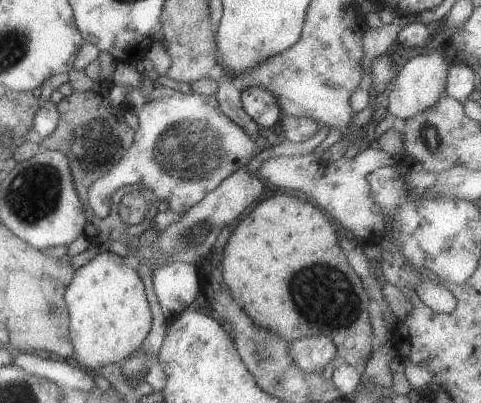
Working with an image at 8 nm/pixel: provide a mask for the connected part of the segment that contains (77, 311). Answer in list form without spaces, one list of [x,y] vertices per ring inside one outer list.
[[[112,251],[101,252],[85,265],[76,268],[63,293],[68,312],[68,336],[70,338],[75,361],[82,369],[94,374],[105,364],[119,363],[138,350],[149,332],[153,322],[147,305],[145,290],[139,276],[122,257]]]

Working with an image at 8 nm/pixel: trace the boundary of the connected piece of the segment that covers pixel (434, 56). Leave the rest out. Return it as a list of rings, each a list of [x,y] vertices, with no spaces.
[[[437,50],[410,58],[401,66],[395,77],[393,89],[387,96],[386,112],[389,112],[394,118],[407,120],[407,118],[427,110],[427,108],[431,108],[433,103],[437,102],[440,95],[445,91],[448,71],[445,58]]]

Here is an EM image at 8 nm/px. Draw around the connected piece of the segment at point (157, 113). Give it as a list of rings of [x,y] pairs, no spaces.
[[[156,82],[148,83],[141,90],[127,88],[124,105],[131,108],[139,122],[134,138],[128,151],[104,171],[99,178],[88,185],[87,200],[89,208],[100,219],[109,214],[111,196],[113,192],[125,184],[132,185],[134,189],[145,192],[150,197],[167,203],[167,209],[175,214],[192,208],[199,200],[219,186],[219,183],[239,170],[241,166],[247,166],[261,150],[268,148],[269,144],[262,136],[247,136],[241,128],[219,110],[217,100],[213,95],[199,95],[190,91],[188,94],[164,87]]]

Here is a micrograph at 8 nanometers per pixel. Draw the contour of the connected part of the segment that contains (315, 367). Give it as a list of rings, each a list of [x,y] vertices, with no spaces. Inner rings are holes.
[[[328,336],[305,337],[289,341],[287,352],[303,372],[321,372],[325,364],[337,358],[336,346]]]

